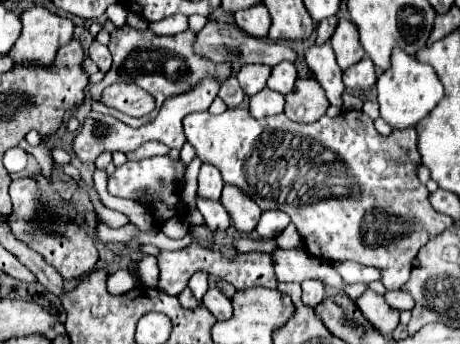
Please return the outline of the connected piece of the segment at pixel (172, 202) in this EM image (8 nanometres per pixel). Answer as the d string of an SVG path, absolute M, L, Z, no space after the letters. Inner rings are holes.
M167 157L127 161L125 165L117 167L115 173L109 177L109 193L115 197L127 197L127 199L135 199L135 201L139 201L141 193L147 193L147 199L151 205L159 205L159 201L161 201L161 211L155 211L155 213L161 217L161 221L165 221L183 211L181 199L177 195L177 191L181 191L183 179L185 179L185 165L181 161L171 163Z

